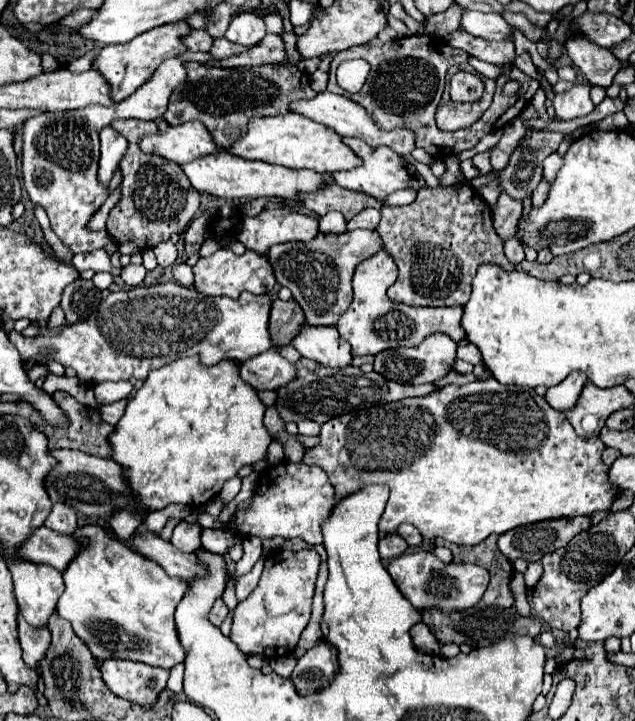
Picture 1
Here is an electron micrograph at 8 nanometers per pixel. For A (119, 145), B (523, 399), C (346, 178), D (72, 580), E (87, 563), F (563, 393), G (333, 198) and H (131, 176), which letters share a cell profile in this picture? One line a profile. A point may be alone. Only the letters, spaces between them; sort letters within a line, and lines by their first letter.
A
B
C
D E
F
G
H

